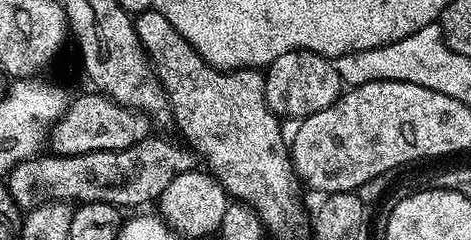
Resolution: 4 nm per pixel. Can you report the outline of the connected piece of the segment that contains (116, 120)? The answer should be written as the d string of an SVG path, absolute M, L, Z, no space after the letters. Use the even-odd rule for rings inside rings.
M92 94L74 98L68 110L65 111L64 117L53 125L47 143L56 154L82 155L96 151L122 151L149 138L151 120L148 115L130 107L124 107L107 95Z

